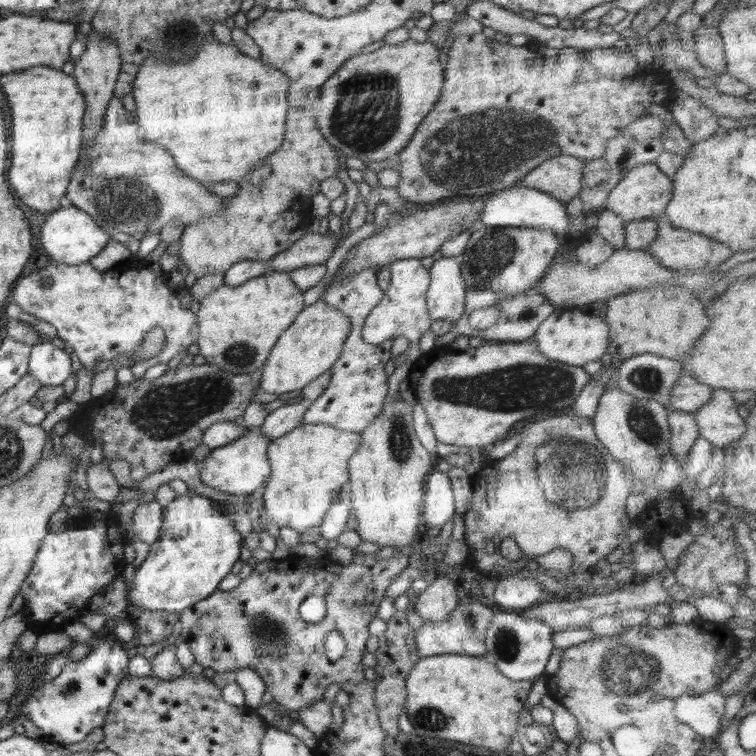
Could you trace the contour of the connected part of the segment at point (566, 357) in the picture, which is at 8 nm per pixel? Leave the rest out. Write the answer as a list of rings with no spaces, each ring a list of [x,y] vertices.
[[[571,308],[552,312],[536,329],[532,338],[537,343],[539,352],[547,358],[574,366],[584,366],[592,360],[600,360],[608,352],[610,330],[606,320],[582,312],[578,308]]]

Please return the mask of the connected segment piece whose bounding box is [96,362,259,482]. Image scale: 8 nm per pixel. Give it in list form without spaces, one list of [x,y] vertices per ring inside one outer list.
[[[182,362],[152,381],[136,379],[126,385],[118,383],[104,400],[100,397],[96,412],[96,430],[102,438],[103,455],[108,460],[127,460],[131,464],[132,480],[144,480],[171,463],[190,458],[208,427],[218,422],[234,422],[244,414],[258,387],[259,382],[252,379],[252,374],[230,375],[214,363],[184,365]]]

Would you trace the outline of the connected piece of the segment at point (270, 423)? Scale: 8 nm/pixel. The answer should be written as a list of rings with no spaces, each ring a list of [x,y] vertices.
[[[306,402],[282,406],[269,413],[259,428],[269,440],[280,438],[302,425],[302,417],[307,408]]]

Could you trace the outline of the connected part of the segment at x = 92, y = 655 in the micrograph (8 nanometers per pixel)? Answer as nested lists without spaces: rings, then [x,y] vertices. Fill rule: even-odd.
[[[80,621],[69,624],[64,631],[74,644],[89,644],[91,646],[90,653],[81,660],[67,662],[60,674],[52,679],[52,681],[46,681],[42,687],[38,687],[22,703],[22,709],[20,709],[20,715],[28,716],[42,730],[42,740],[44,742],[56,742],[59,746],[83,741],[94,728],[100,728],[104,724],[105,716],[108,714],[117,686],[122,679],[130,676],[127,650],[120,646],[120,643],[109,644],[106,640],[94,637],[93,631]]]

